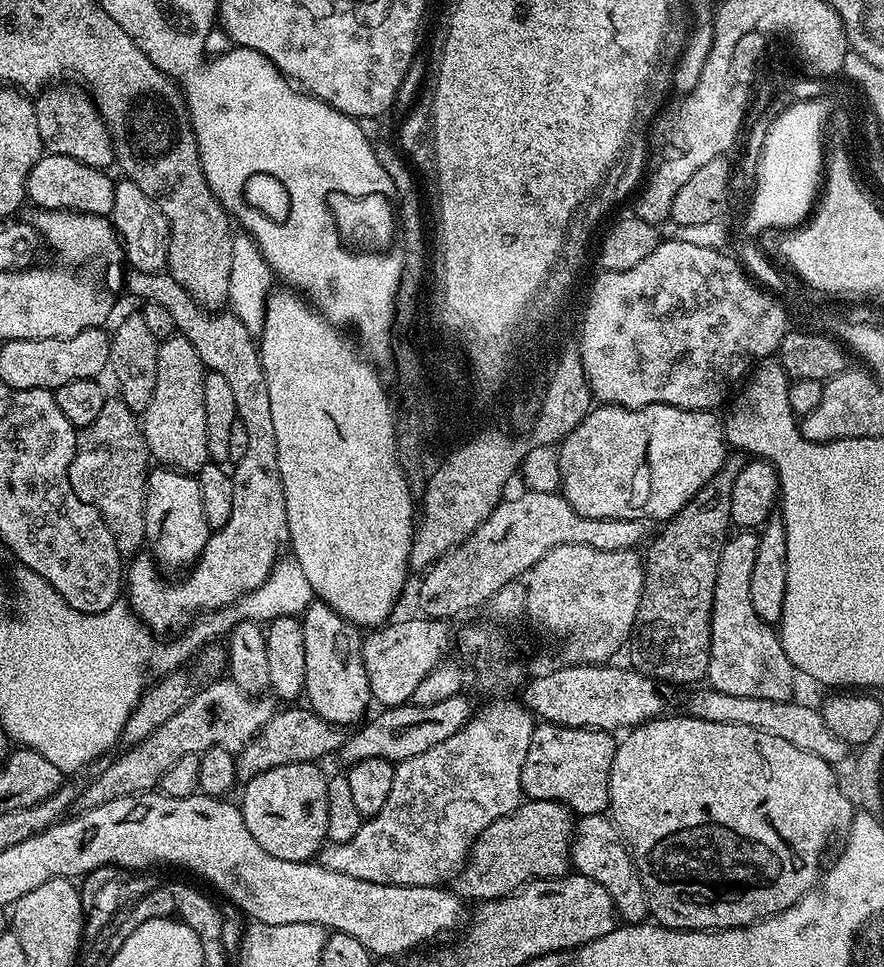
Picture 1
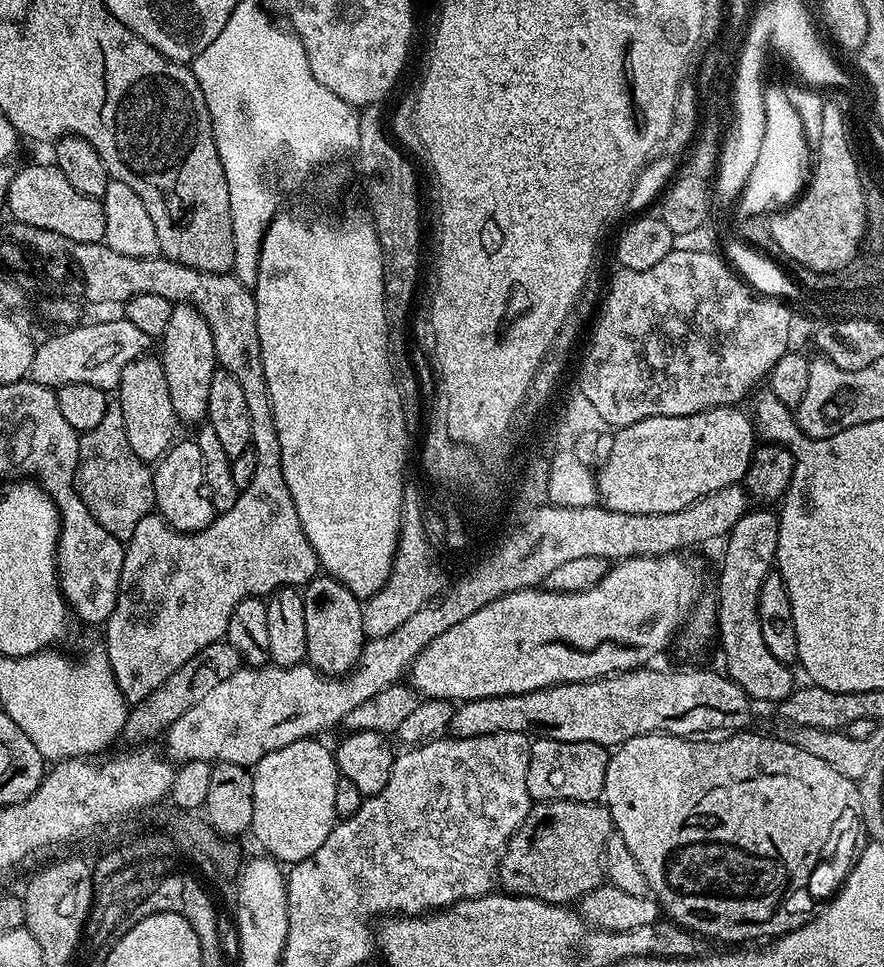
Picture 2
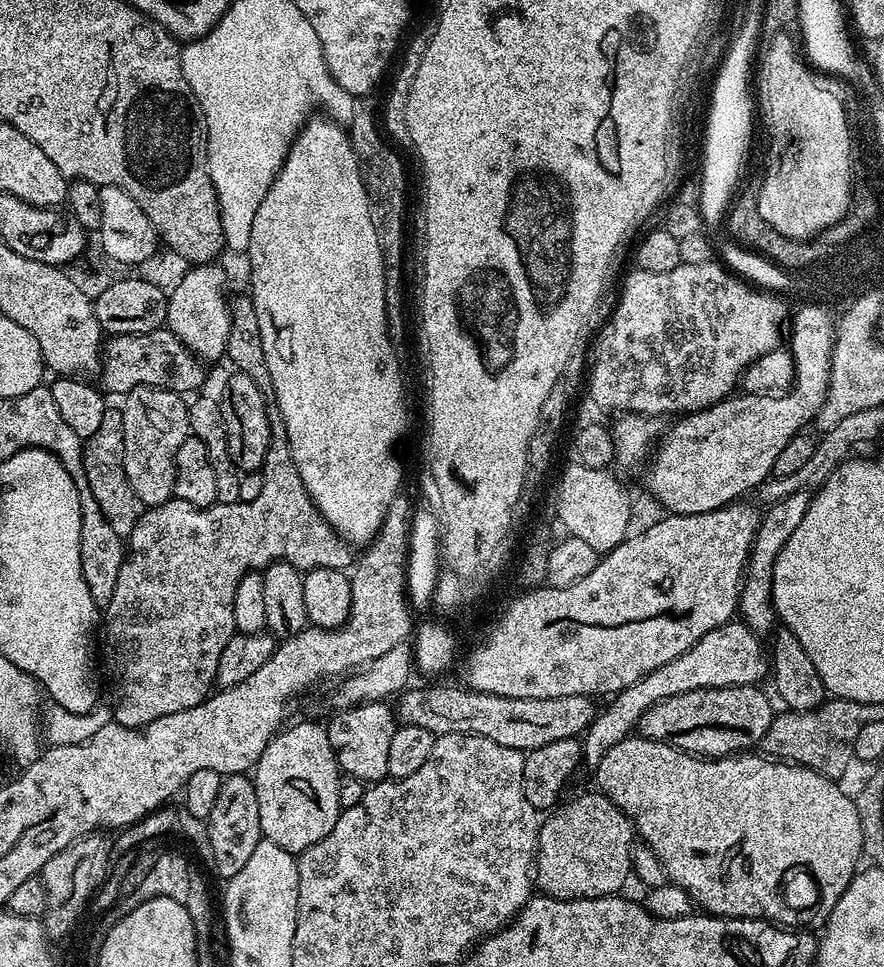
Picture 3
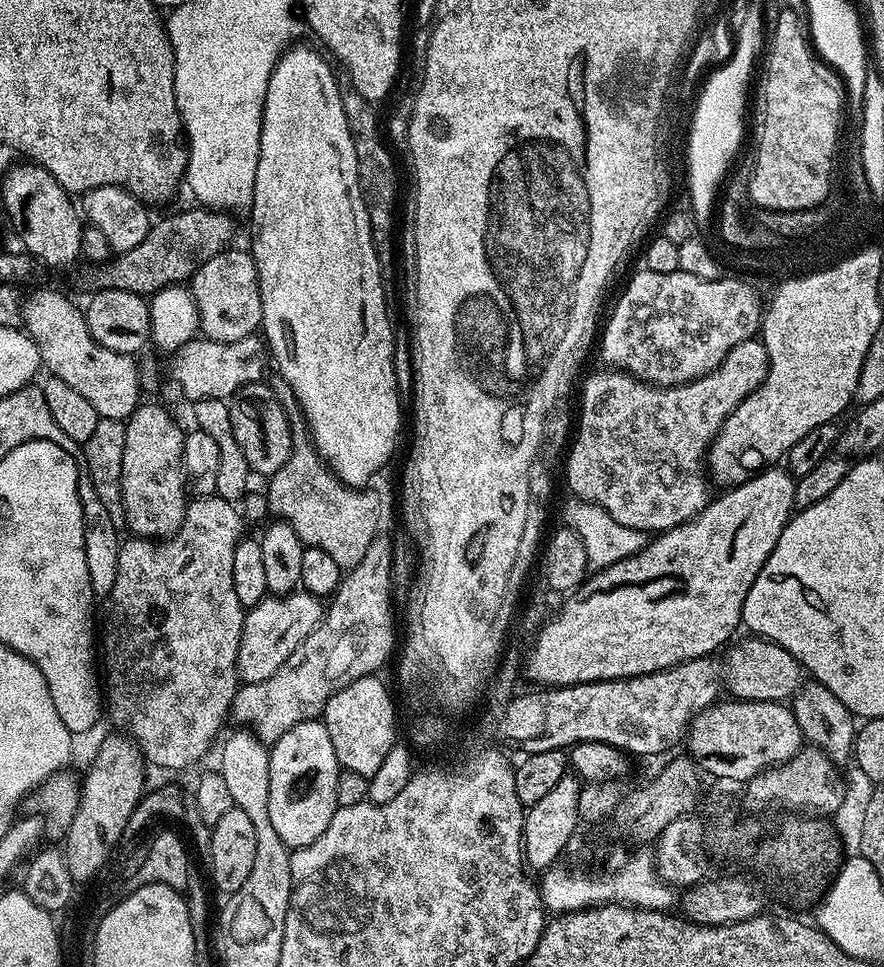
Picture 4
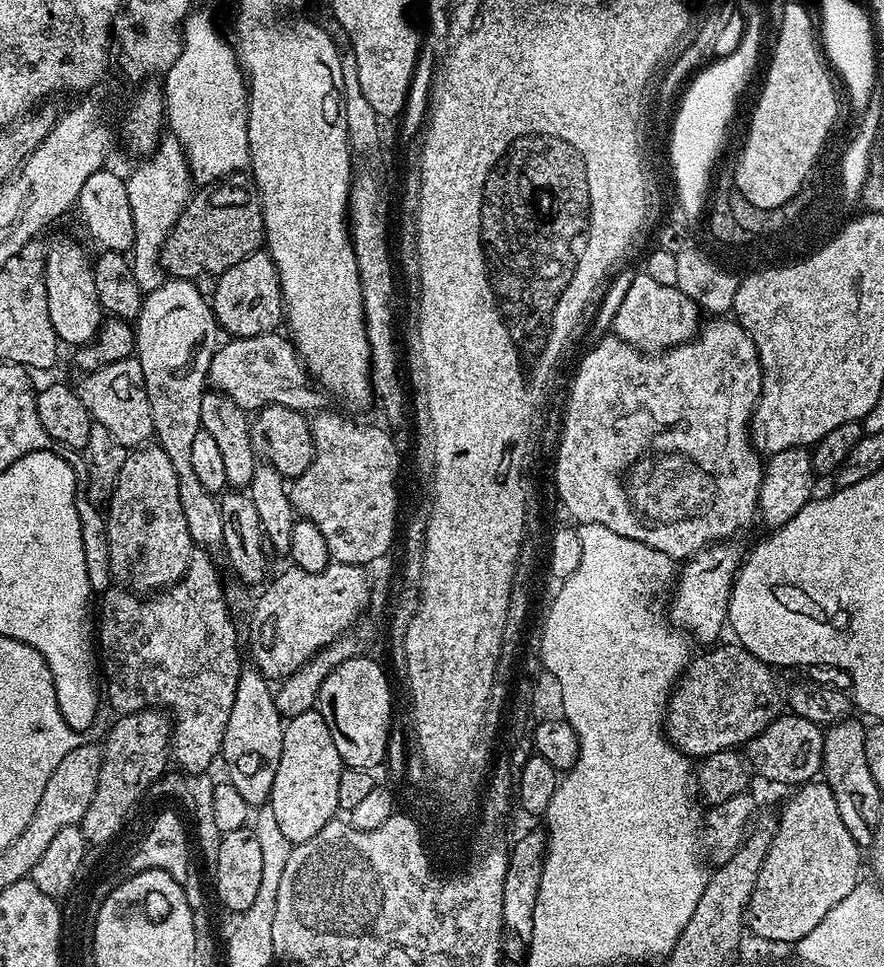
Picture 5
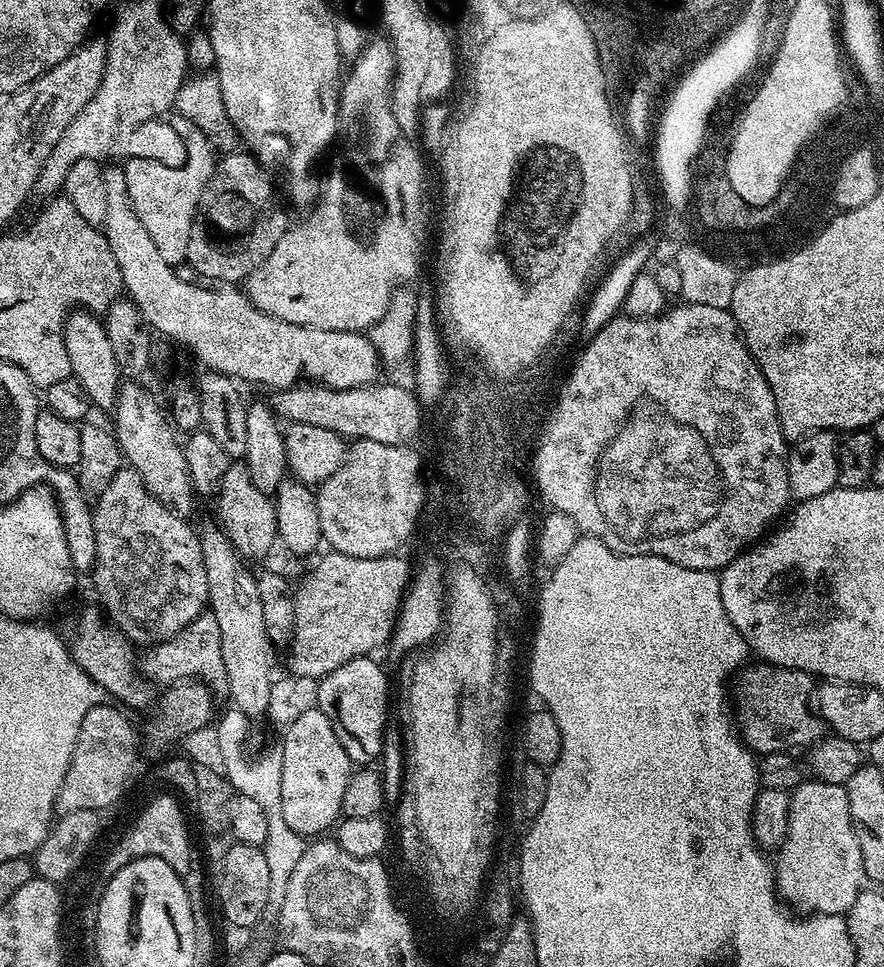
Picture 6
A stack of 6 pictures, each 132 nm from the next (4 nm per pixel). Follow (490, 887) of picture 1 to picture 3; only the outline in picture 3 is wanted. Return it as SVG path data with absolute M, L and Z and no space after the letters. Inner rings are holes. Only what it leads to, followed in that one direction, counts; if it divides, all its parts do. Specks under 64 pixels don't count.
M591 791L585 796L578 797L577 800L570 801L569 804L561 803L555 811L548 814L553 816L543 817L540 833L536 839L534 857L534 884L543 895L553 896L556 900L585 900L599 896L615 896L621 891L620 887L632 876L634 847L632 822L628 815L618 810L618 806L614 806L612 799L603 792Z

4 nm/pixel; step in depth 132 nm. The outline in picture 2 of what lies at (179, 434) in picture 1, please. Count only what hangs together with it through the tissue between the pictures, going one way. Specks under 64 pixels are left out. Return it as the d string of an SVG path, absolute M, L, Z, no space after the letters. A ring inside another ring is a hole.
M173 304L170 323L166 325L162 337L164 349L158 352L159 359L164 362L166 382L170 386L170 402L177 421L193 426L199 425L208 414L210 398L210 378L214 378L216 369L216 351L214 350L214 334L210 334L210 326L206 326L206 318L189 304Z

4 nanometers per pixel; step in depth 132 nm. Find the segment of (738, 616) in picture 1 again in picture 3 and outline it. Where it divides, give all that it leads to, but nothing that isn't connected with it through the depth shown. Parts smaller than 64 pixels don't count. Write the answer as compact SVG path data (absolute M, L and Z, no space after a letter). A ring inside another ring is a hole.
M799 492L790 494L786 498L782 498L782 502L774 502L763 509L760 525L748 555L748 565L744 568L744 581L740 584L740 603L738 605L739 619L750 631L755 632L761 638L767 637L773 631L778 620L776 607L772 605L774 562L778 558L778 554L782 554L782 546L786 546L786 542L790 542L790 534L794 534L794 530L798 530L798 525L806 516L809 499L808 492Z

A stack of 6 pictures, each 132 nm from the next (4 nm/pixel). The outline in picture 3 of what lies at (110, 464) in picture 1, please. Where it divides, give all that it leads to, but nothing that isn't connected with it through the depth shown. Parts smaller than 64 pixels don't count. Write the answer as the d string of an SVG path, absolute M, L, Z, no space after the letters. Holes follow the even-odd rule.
M105 407L102 414L102 426L98 426L98 431L90 434L90 438L83 441L83 446L86 482L94 494L94 502L98 502L98 510L102 510L106 522L110 522L110 526L114 530L114 534L127 538L134 530L134 526L138 526L138 518L146 509L140 503L138 494L134 494L134 490L130 490L130 482L126 478L124 431L119 407Z

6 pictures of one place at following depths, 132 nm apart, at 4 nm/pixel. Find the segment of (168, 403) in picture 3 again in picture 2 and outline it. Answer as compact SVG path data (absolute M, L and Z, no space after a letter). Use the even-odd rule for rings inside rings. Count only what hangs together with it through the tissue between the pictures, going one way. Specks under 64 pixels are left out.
M145 354L130 362L130 366L122 370L118 395L122 418L126 422L126 438L130 438L130 448L145 462L159 460L178 436L178 421L170 402L170 386L166 382L163 360L155 355Z

